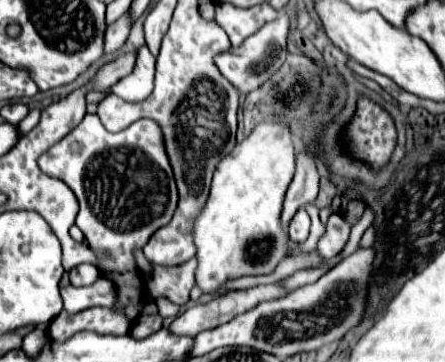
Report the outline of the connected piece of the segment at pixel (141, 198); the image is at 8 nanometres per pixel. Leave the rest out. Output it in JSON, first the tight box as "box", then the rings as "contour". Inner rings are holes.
{"box":[39,115,177,321],"contour":[[[85,115],[85,119],[69,135],[65,135],[57,145],[49,147],[39,157],[39,167],[43,173],[67,183],[69,189],[75,193],[81,207],[75,225],[83,231],[89,247],[99,253],[101,257],[99,269],[107,279],[115,283],[117,289],[115,291],[117,303],[113,309],[125,313],[127,319],[133,321],[139,315],[141,307],[145,305],[145,293],[143,293],[143,279],[139,277],[137,263],[131,253],[133,249],[143,247],[159,227],[167,225],[177,209],[177,187],[173,179],[173,169],[169,165],[169,157],[165,153],[161,127],[151,119],[139,119],[125,131],[109,133],[101,125],[97,115]]]}

